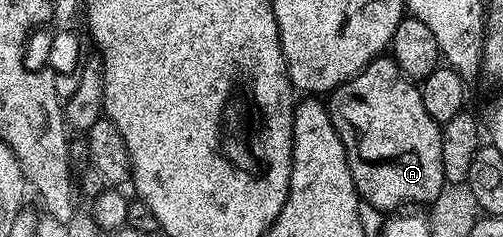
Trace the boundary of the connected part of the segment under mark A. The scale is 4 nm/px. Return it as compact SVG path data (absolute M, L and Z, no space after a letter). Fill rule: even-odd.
M380 55L372 59L356 77L349 78L344 85L331 90L326 107L333 127L345 147L355 190L365 198L366 204L368 201L375 209L399 211L404 207L423 207L419 205L426 206L439 198L440 191L445 188L441 167L443 130L431 118L429 111L425 111L419 85L399 70L394 57Z

